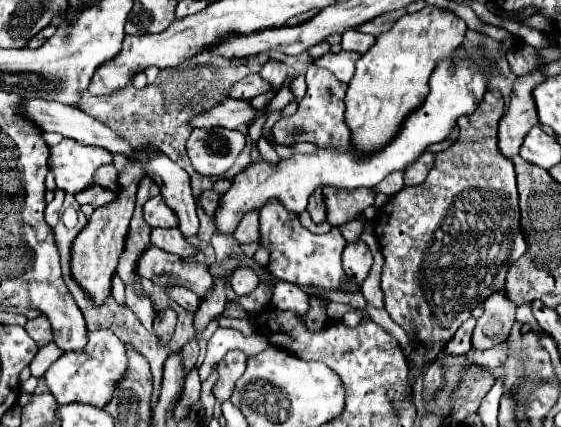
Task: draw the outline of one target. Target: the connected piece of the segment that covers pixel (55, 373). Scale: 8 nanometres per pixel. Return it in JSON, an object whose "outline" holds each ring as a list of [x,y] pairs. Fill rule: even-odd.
{"outline":[[[92,331],[88,335],[88,343],[84,351],[62,354],[58,361],[50,365],[44,379],[50,393],[56,397],[60,405],[86,403],[86,405],[104,409],[110,403],[118,381],[124,379],[126,371],[128,371],[128,355],[120,339],[116,335],[110,335],[110,331]]]}

